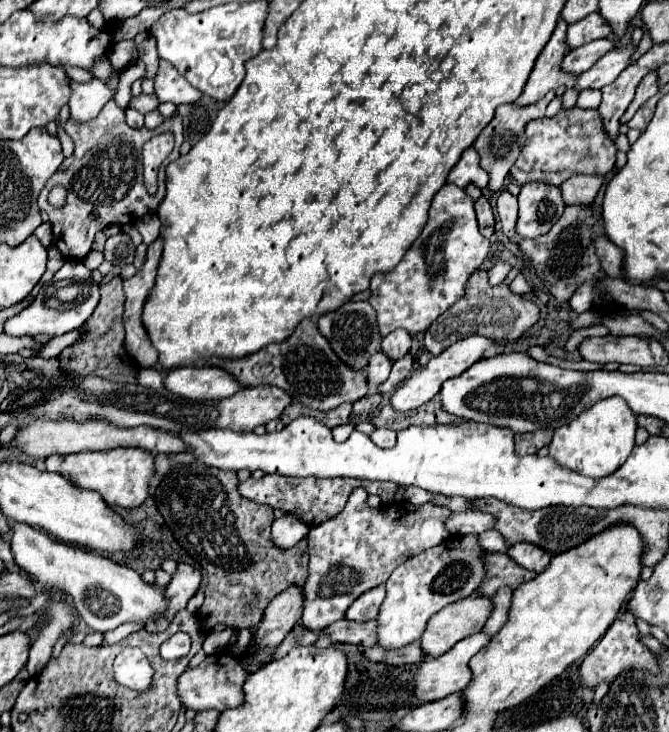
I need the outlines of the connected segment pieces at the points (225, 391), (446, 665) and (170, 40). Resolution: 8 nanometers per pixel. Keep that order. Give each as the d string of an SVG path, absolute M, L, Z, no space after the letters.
M180 367L170 371L164 377L164 387L174 395L208 401L208 399L226 399L242 389L234 375L222 367Z
M480 631L480 633L474 633L474 635L458 641L458 643L456 643L448 653L444 653L442 657L438 657L438 659L426 659L426 661L420 665L420 669L418 669L416 677L414 677L418 701L428 703L428 701L442 699L442 697L446 697L446 695L450 695L450 693L454 693L454 691L466 689L466 685L470 683L470 677L472 677L468 663L470 663L470 659L472 659L490 639L492 639L492 637L490 637L488 633Z
M268 1L224 3L200 13L174 9L164 13L152 25L150 35L158 43L160 59L172 63L190 85L194 85L204 95L210 95L212 99L228 101L246 75L244 63L262 51L262 33L268 9Z

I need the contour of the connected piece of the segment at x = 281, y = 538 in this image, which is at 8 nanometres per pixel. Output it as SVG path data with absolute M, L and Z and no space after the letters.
M284 515L272 523L272 543L278 549L294 547L306 535L308 535L308 527L302 521L298 521L296 517Z

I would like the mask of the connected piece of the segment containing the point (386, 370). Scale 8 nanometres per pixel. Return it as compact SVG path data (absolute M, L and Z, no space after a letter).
M382 351L376 353L374 357L370 357L370 365L366 367L368 383L370 385L384 383L388 379L388 375L390 375L390 369L392 369L392 361Z

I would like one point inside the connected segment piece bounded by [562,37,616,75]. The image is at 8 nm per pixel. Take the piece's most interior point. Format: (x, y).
(578, 60)

